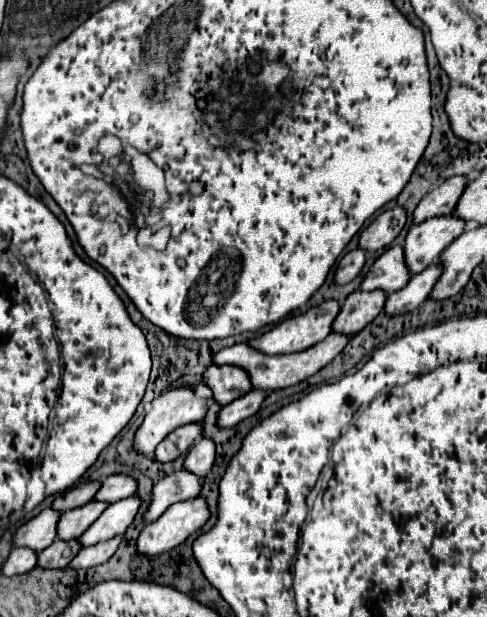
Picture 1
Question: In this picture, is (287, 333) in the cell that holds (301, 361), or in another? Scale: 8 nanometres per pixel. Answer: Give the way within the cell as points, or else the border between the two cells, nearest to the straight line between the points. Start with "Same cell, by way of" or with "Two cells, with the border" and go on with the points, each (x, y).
Two cells, with the border (246, 343), (260, 352), (270, 356), (277, 356), (303, 352), (315, 346), (324, 338), (327, 338), (328, 334), (332, 333)

